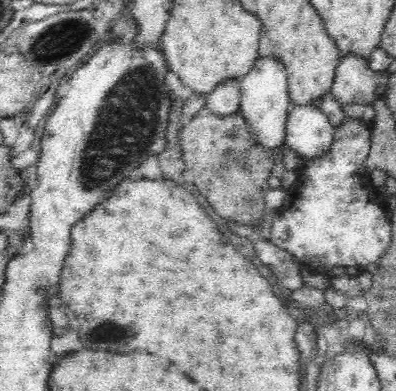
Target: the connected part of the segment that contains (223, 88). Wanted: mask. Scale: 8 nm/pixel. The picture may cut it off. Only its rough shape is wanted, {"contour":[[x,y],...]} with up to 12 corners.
{"contour":[[239,80],[223,82],[206,96],[206,108],[227,118],[240,110]]}

